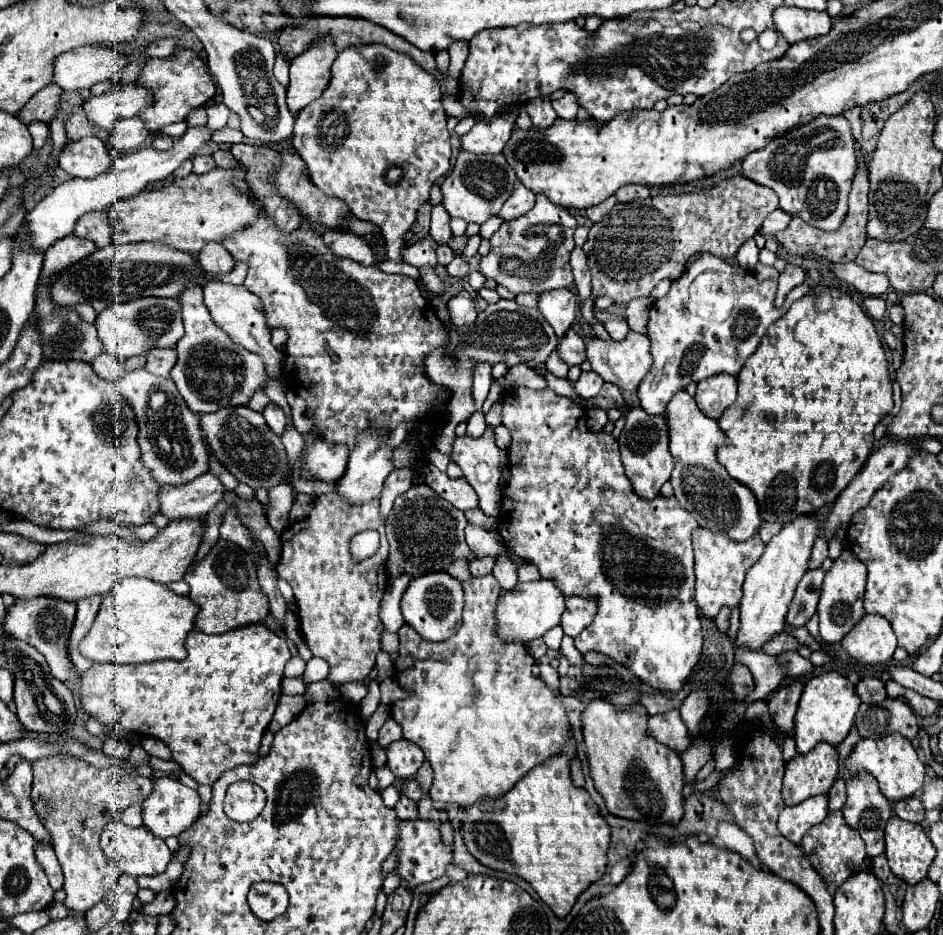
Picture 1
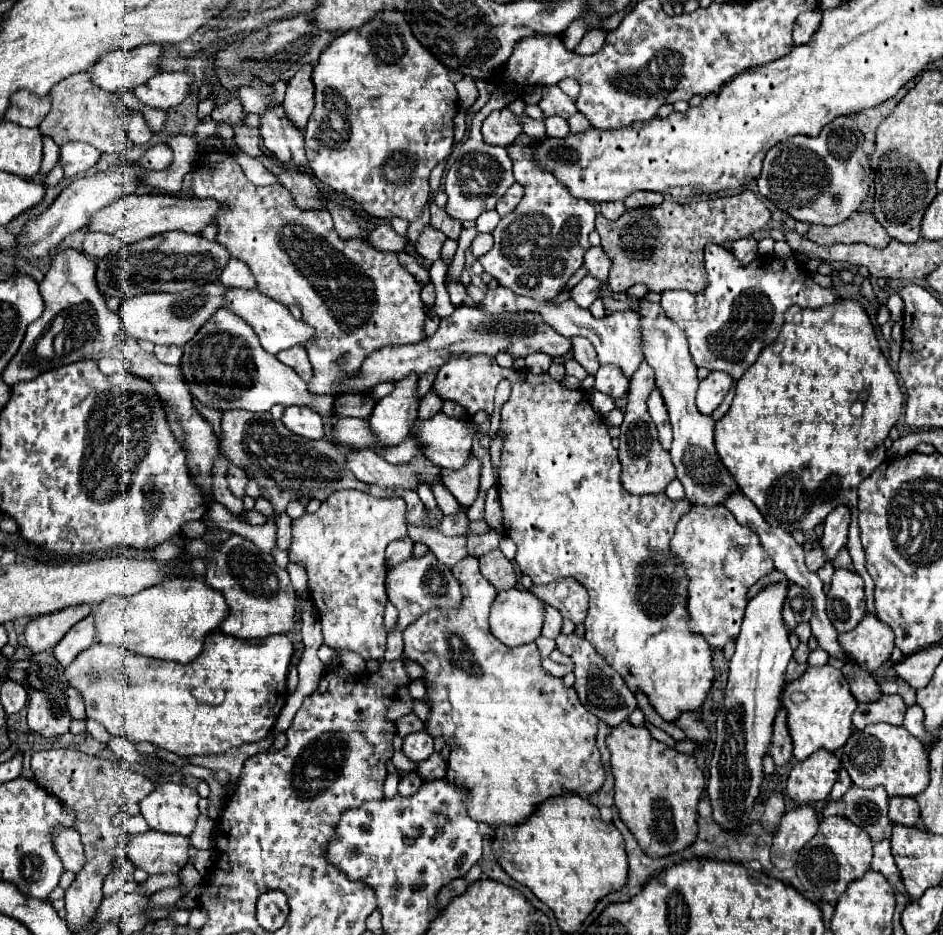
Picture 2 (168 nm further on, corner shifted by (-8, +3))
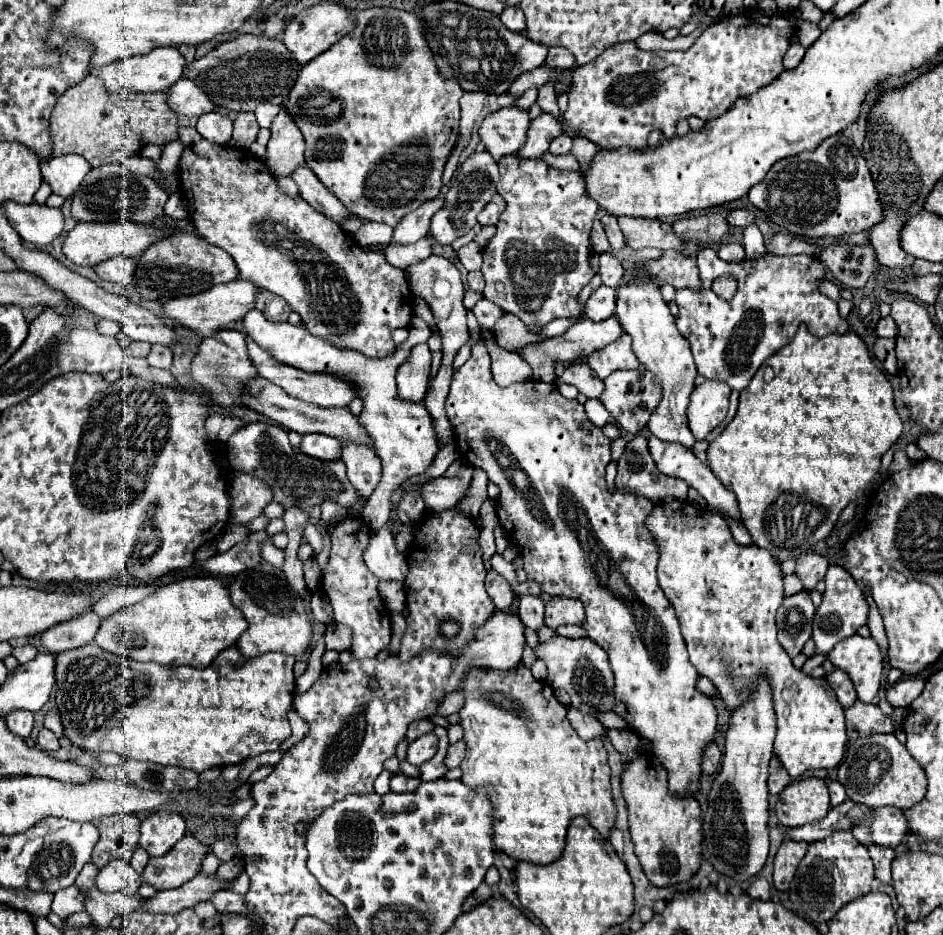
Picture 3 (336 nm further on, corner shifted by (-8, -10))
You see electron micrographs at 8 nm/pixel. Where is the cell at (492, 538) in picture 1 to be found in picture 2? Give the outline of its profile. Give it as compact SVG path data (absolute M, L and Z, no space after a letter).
M346 451L346 457L348 457L348 467L350 467L350 471L352 471L360 481L364 481L364 483L368 483L368 485L394 487L394 489L416 489L418 483L426 483L426 485L432 489L432 493L434 493L438 505L442 507L442 511L444 511L446 515L452 515L452 513L462 511L460 505L456 503L456 499L452 497L452 493L444 487L444 483L442 483L442 479L440 479L440 467L436 467L436 465L434 465L432 461L428 461L426 457L416 457L416 459L408 461L408 463L404 463L404 465L390 465L388 461L384 461L382 457L378 457L378 455L372 453L372 451Z

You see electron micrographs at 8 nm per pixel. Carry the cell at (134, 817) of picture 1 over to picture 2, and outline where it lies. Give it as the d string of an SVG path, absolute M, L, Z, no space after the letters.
M142 815L132 817L132 821L128 819L128 833L130 835L138 835L138 833L146 833L146 831L150 831L150 827L148 827L148 823L144 823Z

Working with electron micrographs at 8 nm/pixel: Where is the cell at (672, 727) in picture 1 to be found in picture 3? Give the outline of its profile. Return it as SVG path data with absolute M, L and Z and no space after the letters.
M568 708L568 720L572 728L578 732L578 736L584 740L592 740L592 738L600 738L608 734L608 728L600 720L594 720L592 716L584 716L578 710Z

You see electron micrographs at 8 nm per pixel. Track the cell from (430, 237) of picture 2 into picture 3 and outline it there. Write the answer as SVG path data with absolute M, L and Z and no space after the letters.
M424 236L420 242L416 244L410 244L410 246L396 246L396 244L390 244L386 246L386 256L388 256L388 262L396 268L406 268L406 266L412 266L420 260L426 260L430 254L432 254L432 236Z

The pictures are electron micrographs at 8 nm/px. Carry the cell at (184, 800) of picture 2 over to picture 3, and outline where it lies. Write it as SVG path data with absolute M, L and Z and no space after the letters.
M158 810L142 820L140 846L150 856L166 854L186 834L186 820L178 812Z

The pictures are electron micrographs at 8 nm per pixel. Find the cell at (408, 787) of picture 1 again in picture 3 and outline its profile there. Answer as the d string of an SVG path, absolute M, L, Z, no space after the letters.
M460 740L458 744L450 744L450 746L448 746L448 754L446 754L446 758L444 758L444 766L446 766L448 770L458 768L460 762L462 762L462 758L464 758L464 754L466 754L466 750L464 750L464 740Z

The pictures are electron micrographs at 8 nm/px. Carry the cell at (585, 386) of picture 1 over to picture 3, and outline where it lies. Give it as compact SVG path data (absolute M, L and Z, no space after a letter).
M642 366L636 372L620 370L604 380L604 392L600 396L600 402L606 406L606 410L612 414L612 418L622 430L626 430L628 434L638 434L648 424L652 410L660 402L660 386L652 380L650 372L644 370Z

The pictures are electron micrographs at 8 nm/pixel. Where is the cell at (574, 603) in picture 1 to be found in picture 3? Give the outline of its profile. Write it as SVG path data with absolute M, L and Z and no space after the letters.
M554 596L546 604L546 614L544 622L548 628L558 628L566 624L584 624L584 606L580 600L574 598L564 598L564 596Z

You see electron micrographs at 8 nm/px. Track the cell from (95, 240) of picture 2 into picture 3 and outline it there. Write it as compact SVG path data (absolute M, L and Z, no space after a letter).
M116 256L116 258L108 258L100 264L94 266L94 272L108 282L118 282L122 286L130 286L132 278L134 278L134 268L136 268L136 260L134 258L124 258L124 256Z

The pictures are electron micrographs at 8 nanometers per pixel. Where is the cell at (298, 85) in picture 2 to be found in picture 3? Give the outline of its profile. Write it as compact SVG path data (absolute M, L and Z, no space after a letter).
M280 106L278 116L274 118L270 136L270 146L266 146L266 166L276 176L288 176L300 164L304 164L304 138L296 128L292 116L288 116L288 108Z

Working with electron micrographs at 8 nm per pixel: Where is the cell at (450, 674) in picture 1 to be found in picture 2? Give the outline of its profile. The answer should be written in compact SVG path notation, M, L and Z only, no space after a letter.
M464 557L460 563L456 563L452 569L452 575L458 579L460 589L462 589L462 601L460 601L460 609L452 609L452 611L442 611L442 609L432 609L428 613L424 613L416 623L412 623L412 627L408 627L408 631L404 631L404 657L408 657L410 661L416 661L424 667L426 671L426 681L428 681L428 701L432 705L430 709L430 717L426 723L426 729L432 737L444 737L444 741L452 747L450 757L448 757L448 779L452 779L452 783L456 783L456 787L464 787L470 791L468 795L468 813L472 815L472 819L480 821L480 823L488 823L494 827L500 825L520 825L524 823L540 803L544 803L550 797L562 795L562 793L576 793L576 795L590 795L596 793L606 779L606 771L604 765L600 761L600 751L596 747L596 733L598 733L598 719L584 711L584 705L580 703L576 691L572 687L564 687L562 679L556 677L548 677L542 667L540 667L540 653L538 647L534 643L522 645L522 647L506 647L504 643L500 643L490 631L488 631L488 611L490 605L496 597L496 589L492 587L492 583L488 583L484 579L484 575L478 569L478 559L476 557Z

